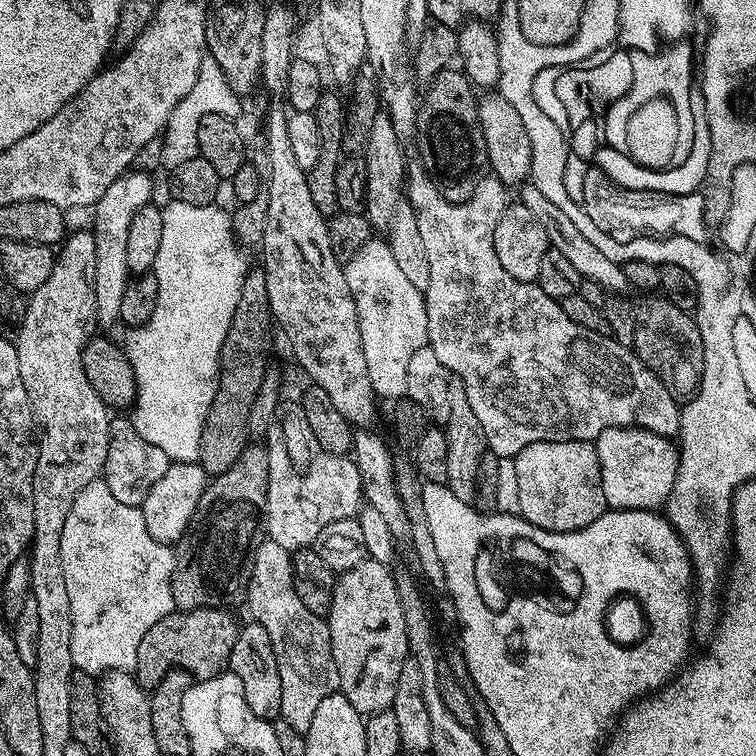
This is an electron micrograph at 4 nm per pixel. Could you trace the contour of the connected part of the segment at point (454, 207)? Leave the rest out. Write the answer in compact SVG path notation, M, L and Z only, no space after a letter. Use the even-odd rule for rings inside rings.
M419 162L409 163L406 168L406 202L414 210L414 218L418 218L418 231L422 233L422 243L426 249L426 258L430 262L430 286L424 291L426 306L426 326L428 327L427 347L438 354L442 366L446 366L449 374L462 378L462 386L466 386L466 398L470 398L470 407L478 422L482 422L484 443L487 451L501 458L514 458L526 446L534 442L554 442L555 440L591 440L602 434L607 428L645 428L659 436L675 437L680 430L681 405L657 376L637 358L632 348L622 346L610 334L586 330L586 326L578 326L578 322L570 322L562 310L560 301L550 298L540 285L535 282L522 282L518 278L510 278L506 270L502 270L502 262L498 262L498 254L494 254L494 226L498 226L498 218L502 218L508 209L509 189L497 176L485 175L476 185L476 192L466 202L455 204L442 198L436 189L437 184L424 170Z

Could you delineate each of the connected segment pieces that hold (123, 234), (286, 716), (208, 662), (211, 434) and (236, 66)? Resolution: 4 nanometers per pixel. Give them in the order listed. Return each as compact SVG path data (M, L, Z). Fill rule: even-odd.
M129 170L119 176L106 189L106 194L94 206L90 231L94 238L94 292L96 294L96 318L101 325L116 324L122 310L122 294L126 290L130 273L126 266L126 241L130 221L139 208L152 199L152 180L144 172Z
M266 538L254 554L246 608L252 611L251 619L264 627L266 634L270 634L274 654L280 652L280 660L304 660L304 668L296 668L296 672L288 672L288 664L284 664L280 719L290 722L294 730L307 734L310 730L310 721L314 718L314 710L318 710L322 698L338 691L340 679L338 666L328 668L330 651L328 621L318 614L310 614L310 610L302 606L302 598L298 598L294 590L292 552L278 546L278 542ZM308 660L312 660L312 664L308 664Z
M195 608L189 612L174 610L166 618L154 622L154 626L146 630L141 644L138 645L138 662L134 669L136 681L144 689L151 690L158 686L158 682L162 682L162 678L166 678L166 674L172 668L186 670L196 680L209 680L219 672L225 671L230 662L230 654L234 650L234 642L242 627L241 621L236 621L236 614L227 608Z
M249 271L244 278L242 298L239 309L232 319L232 328L226 334L226 342L222 342L218 390L214 394L214 402L202 426L202 442L198 461L212 478L230 470L230 466L238 462L238 454L242 454L242 450L250 443L248 434L250 406L254 406L254 398L258 398L258 390L265 376L270 372L268 351L272 348L273 329L271 327L270 329L252 328L252 316L257 316L260 320L269 319L268 296L265 290L266 278L263 271Z
M224 4L220 9L211 13L208 29L206 30L207 55L214 62L218 62L218 66L222 66L222 74L226 76L226 82L230 86L233 94L244 98L246 94L258 84L260 76L260 63L262 62L262 26L264 25L265 9L261 8L243 8L240 4Z

